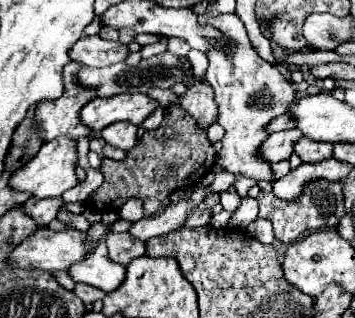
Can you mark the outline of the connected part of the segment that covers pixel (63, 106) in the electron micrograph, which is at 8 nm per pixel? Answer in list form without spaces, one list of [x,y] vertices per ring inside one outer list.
[[[70,62],[64,68],[64,94],[54,102],[44,102],[36,106],[34,124],[42,134],[42,142],[50,142],[58,136],[70,136],[72,140],[80,140],[88,136],[90,128],[86,128],[78,112],[80,108],[94,98],[94,92],[74,84],[74,74],[80,70],[78,62]]]

